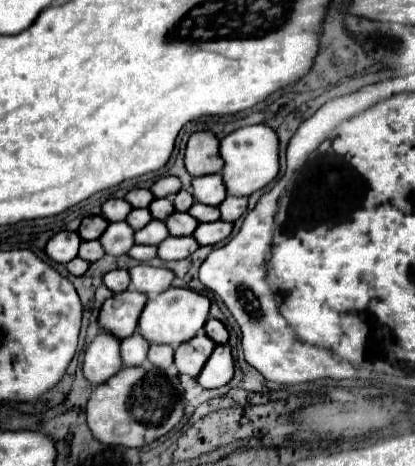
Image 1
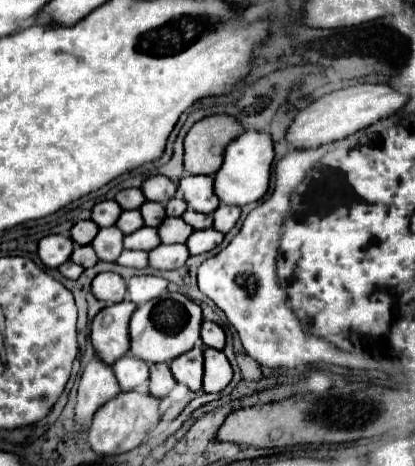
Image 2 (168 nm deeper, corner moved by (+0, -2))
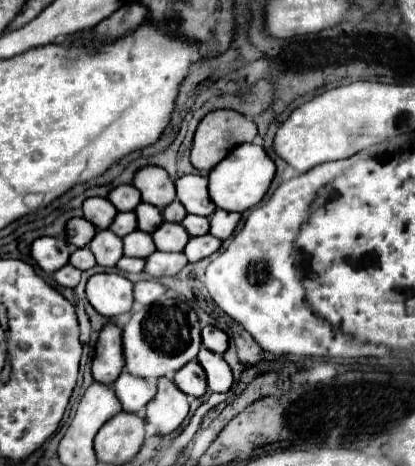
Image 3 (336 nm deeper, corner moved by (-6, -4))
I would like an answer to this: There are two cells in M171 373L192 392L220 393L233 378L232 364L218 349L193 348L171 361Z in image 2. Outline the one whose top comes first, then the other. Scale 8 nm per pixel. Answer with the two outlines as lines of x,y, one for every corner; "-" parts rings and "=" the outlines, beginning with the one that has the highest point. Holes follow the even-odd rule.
209,347
203,349
203,360
202,391
210,394
222,392
233,378
232,364
227,360
223,350
=
193,348
171,361
171,373
179,383
187,385
192,392
202,390
204,376
203,350

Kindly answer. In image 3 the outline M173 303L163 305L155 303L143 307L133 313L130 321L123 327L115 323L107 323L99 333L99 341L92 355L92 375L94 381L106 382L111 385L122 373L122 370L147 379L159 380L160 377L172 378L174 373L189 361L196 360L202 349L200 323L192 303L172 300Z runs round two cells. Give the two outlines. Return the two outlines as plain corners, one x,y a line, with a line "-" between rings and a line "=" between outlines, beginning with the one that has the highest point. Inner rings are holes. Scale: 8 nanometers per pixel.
177,299
172,302
168,305
155,303
143,307
141,311
133,313
133,317
123,327
124,370
135,376
159,380
163,376
172,378
186,363
196,360
202,349
201,316
197,315
192,303
188,301
=
107,323
102,329
91,358
92,375
94,381
111,385
124,370
122,331
115,323

